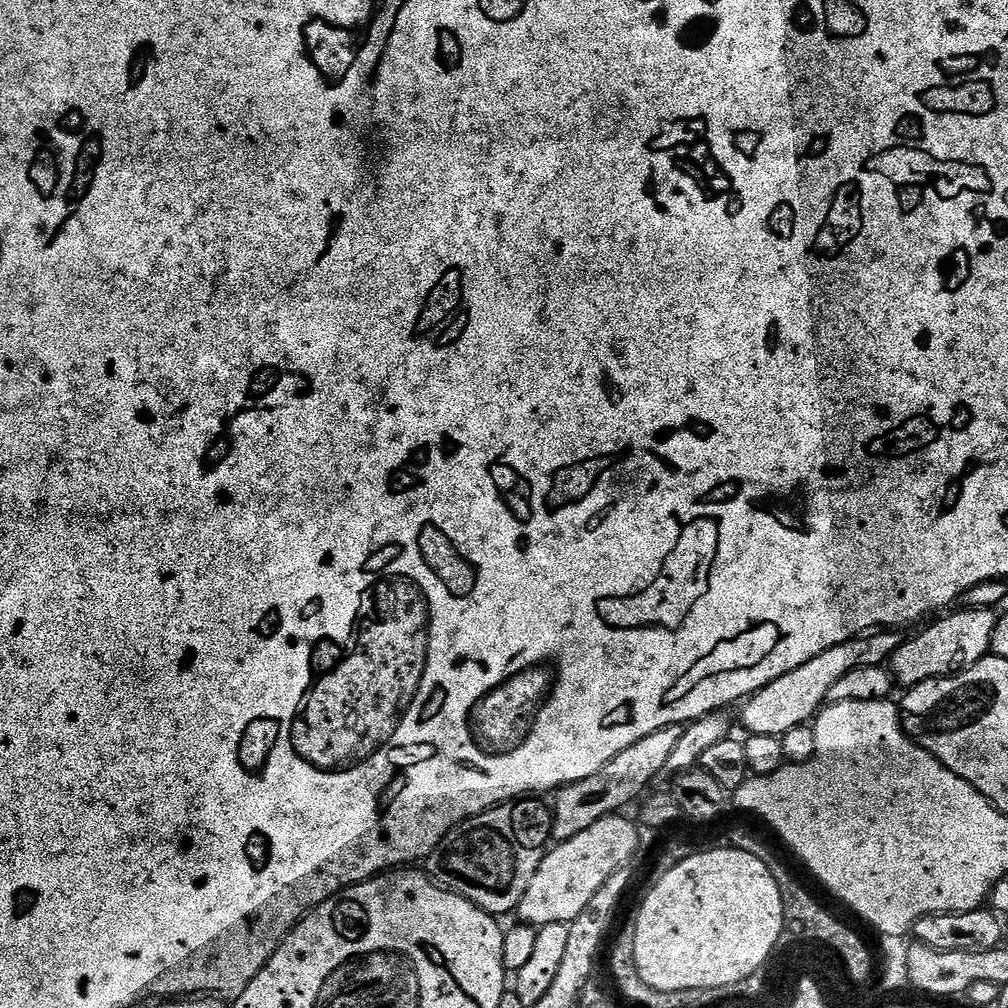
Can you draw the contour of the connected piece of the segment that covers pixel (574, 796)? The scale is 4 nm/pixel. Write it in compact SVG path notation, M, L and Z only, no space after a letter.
M671 724L630 746L630 750L622 750L598 774L590 774L590 778L582 778L582 782L568 784L555 793L556 804L552 809L552 840L559 842L574 838L574 834L582 834L589 826L594 826L604 816L610 816L624 810L631 800L639 801L649 791L648 783L663 773L666 758L670 758L678 738L682 738L685 725Z

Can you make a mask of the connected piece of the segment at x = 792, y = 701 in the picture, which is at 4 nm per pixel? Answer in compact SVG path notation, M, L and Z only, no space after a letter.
M872 630L853 640L838 642L838 646L830 646L818 658L810 658L810 662L798 666L798 670L790 670L790 674L782 674L782 678L774 678L761 692L748 697L743 705L744 713L738 720L744 723L745 733L757 736L770 734L784 736L786 730L794 730L794 726L809 723L825 707L831 687L850 670L858 670L862 666L884 666L891 661L892 656L900 649L901 633L896 630Z

